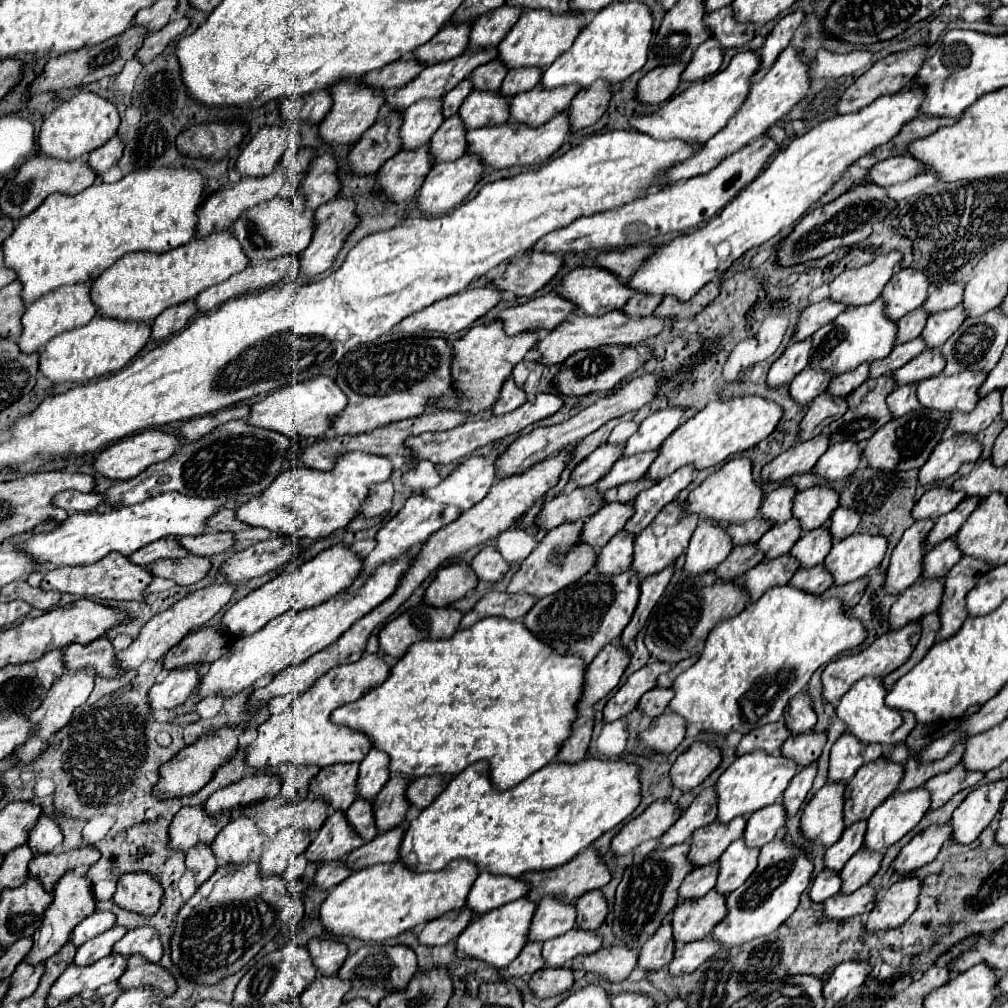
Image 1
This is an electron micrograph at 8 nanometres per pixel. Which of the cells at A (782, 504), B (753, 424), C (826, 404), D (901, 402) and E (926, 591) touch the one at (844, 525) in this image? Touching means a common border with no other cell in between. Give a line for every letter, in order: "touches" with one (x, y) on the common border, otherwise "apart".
A: apart
B: apart
C: apart
D: apart
E: apart

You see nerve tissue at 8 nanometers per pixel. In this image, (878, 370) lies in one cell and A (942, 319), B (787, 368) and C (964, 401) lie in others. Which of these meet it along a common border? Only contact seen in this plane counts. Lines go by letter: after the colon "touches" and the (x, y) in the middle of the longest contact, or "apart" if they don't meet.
A: touches (923, 341)
B: apart
C: apart

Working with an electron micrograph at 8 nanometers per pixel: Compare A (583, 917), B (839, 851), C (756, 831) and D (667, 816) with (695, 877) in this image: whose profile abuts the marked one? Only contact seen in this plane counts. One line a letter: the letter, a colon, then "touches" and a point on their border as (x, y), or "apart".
A: apart
B: apart
C: apart
D: apart

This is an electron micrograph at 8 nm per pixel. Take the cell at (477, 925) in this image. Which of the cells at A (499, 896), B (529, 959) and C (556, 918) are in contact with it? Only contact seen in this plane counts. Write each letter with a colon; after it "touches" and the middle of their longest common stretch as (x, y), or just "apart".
A: touches (499, 906)
B: touches (515, 958)
C: touches (530, 922)

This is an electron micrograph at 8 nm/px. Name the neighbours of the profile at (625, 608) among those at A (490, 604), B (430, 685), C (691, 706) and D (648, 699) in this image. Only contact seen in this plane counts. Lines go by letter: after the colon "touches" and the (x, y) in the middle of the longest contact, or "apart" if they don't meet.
A: touches (528, 611)
B: touches (551, 648)
C: apart
D: apart

